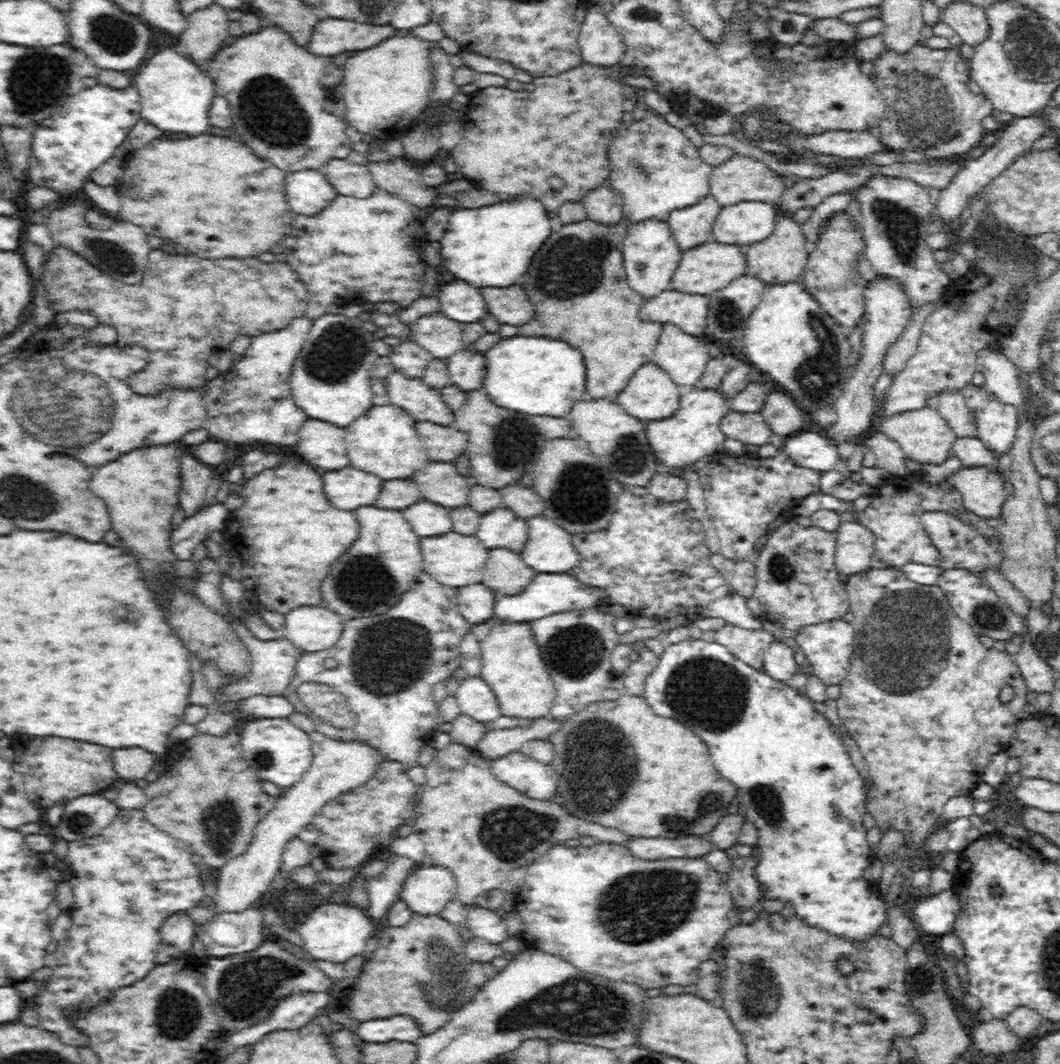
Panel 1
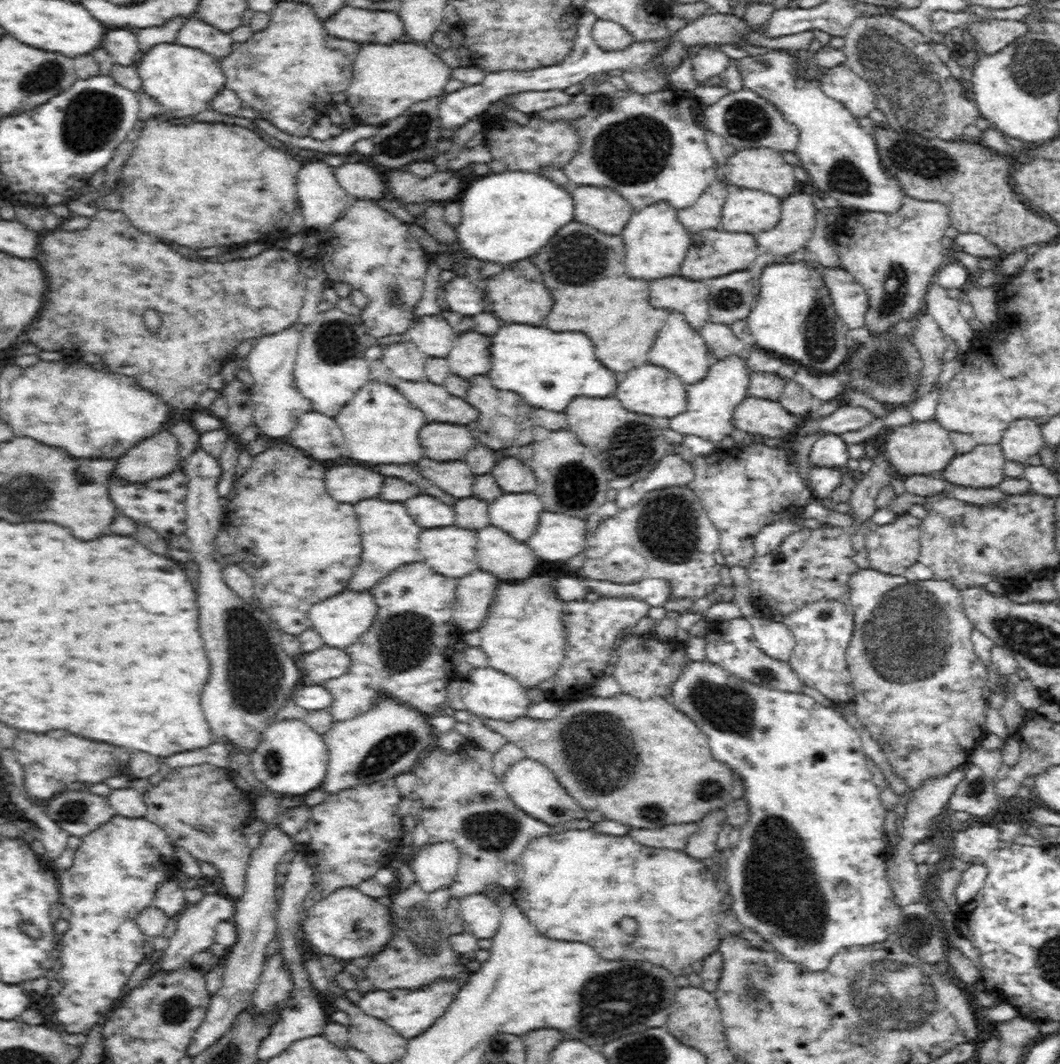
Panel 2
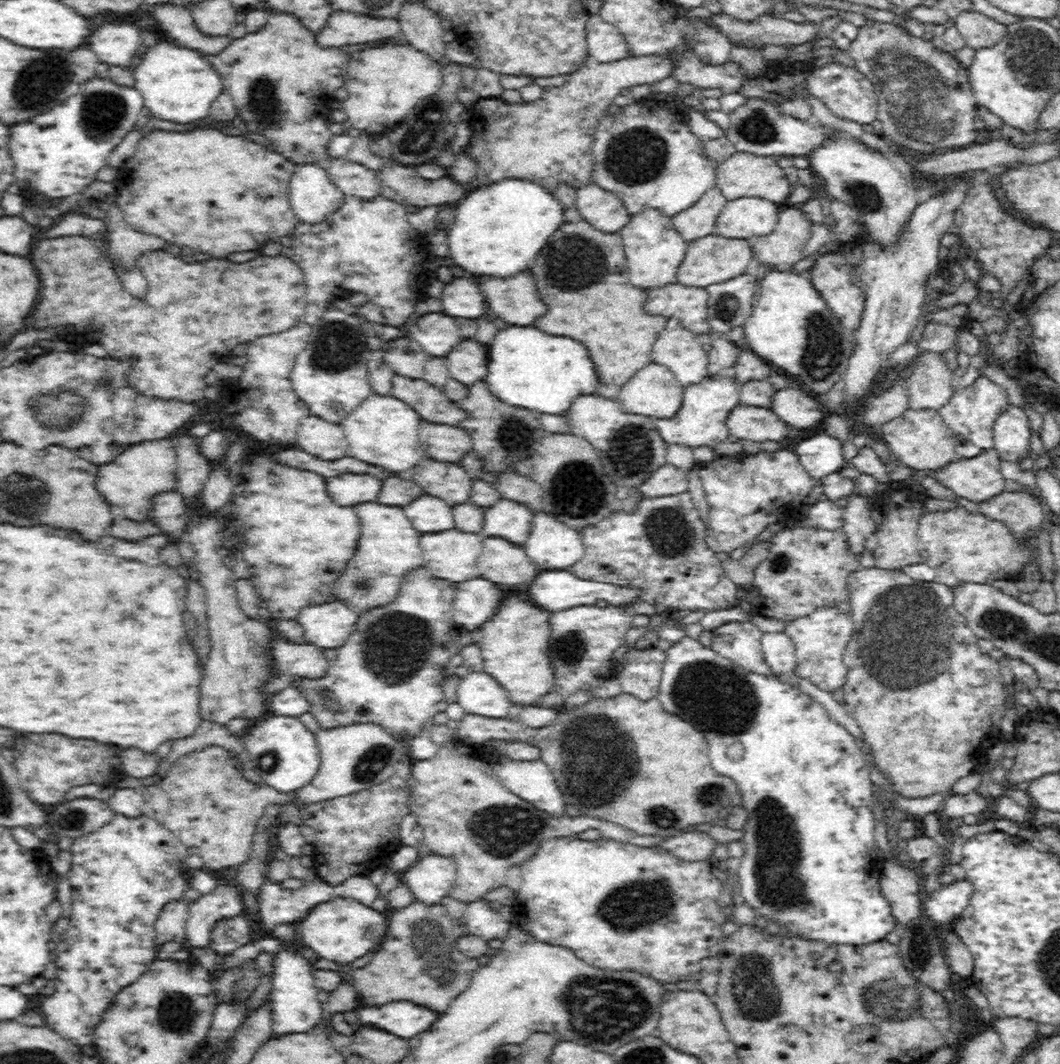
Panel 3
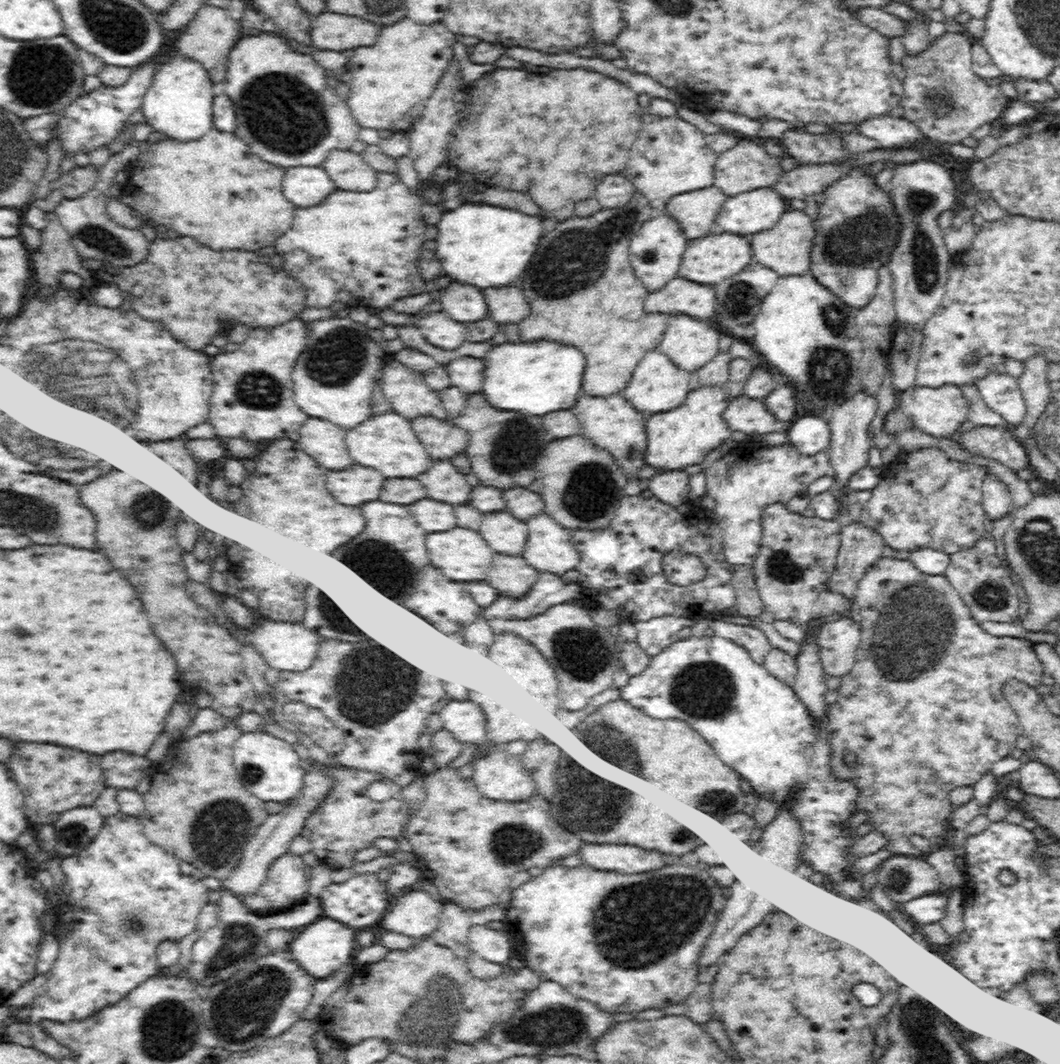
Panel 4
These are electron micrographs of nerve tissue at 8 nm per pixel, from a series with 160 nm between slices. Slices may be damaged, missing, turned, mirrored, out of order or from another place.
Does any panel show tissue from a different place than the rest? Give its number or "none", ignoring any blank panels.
none

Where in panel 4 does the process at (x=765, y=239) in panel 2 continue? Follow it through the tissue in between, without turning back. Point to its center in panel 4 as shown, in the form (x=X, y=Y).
(x=784, y=249)

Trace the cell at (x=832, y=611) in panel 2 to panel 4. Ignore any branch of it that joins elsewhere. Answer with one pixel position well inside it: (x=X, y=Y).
(x=840, y=639)

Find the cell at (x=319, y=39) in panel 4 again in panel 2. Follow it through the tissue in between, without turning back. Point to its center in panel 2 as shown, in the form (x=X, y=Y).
(x=353, y=25)

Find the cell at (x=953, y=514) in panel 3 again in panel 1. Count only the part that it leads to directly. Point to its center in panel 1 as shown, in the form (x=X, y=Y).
(x=964, y=547)

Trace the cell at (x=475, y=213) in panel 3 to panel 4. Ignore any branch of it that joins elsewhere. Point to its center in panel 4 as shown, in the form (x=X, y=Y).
(x=486, y=247)

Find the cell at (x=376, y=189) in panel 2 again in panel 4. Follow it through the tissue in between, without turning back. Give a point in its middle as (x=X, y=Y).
(x=348, y=171)

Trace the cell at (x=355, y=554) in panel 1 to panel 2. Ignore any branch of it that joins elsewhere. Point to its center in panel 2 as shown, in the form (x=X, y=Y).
(x=390, y=539)

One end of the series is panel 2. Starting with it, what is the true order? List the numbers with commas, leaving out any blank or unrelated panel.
2, 3, 1, 4

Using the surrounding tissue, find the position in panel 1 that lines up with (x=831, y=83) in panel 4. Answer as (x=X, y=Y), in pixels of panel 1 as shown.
(x=819, y=102)

